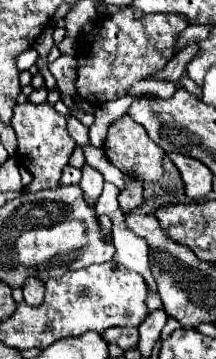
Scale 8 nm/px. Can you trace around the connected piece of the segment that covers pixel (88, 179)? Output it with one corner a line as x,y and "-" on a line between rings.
82,168
82,180
80,180
78,186
82,186
82,192
86,194
84,200
86,200
90,206
96,204
100,192
102,192
102,184
104,184
102,176
98,176
92,168

